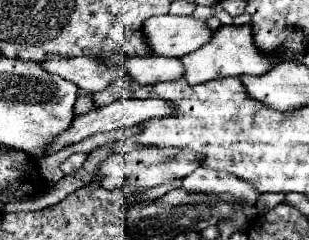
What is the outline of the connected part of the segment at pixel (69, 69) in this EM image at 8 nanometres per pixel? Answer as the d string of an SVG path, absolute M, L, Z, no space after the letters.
M48 57L48 61L40 63L42 69L48 73L60 75L74 85L78 85L84 93L102 91L108 87L108 83L116 79L128 79L124 75L122 67L108 67L100 65L100 61L94 61L92 57Z

